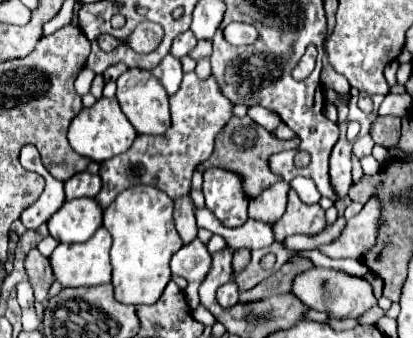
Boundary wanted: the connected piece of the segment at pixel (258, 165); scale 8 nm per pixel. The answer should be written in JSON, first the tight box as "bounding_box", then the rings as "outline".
{"bounding_box":[198,116,300,198],"outline":[[[232,116],[230,122],[226,124],[226,128],[222,128],[222,132],[216,136],[214,154],[210,156],[210,160],[206,160],[206,162],[202,162],[198,166],[198,172],[204,174],[210,168],[230,170],[230,172],[234,172],[234,174],[238,174],[242,178],[242,186],[244,186],[246,198],[256,198],[268,186],[272,186],[272,184],[276,184],[280,180],[280,176],[272,174],[270,168],[268,168],[268,158],[272,156],[272,152],[282,152],[282,150],[298,148],[298,144],[300,144],[298,136],[292,138],[292,140],[278,140],[268,130],[264,130],[256,122],[252,122],[248,116],[244,116],[244,118]]]}

